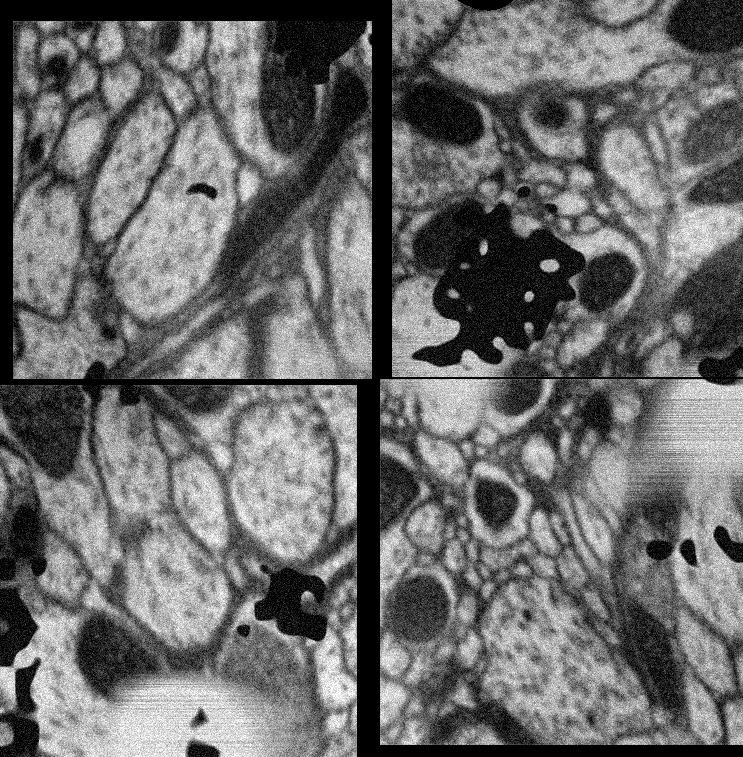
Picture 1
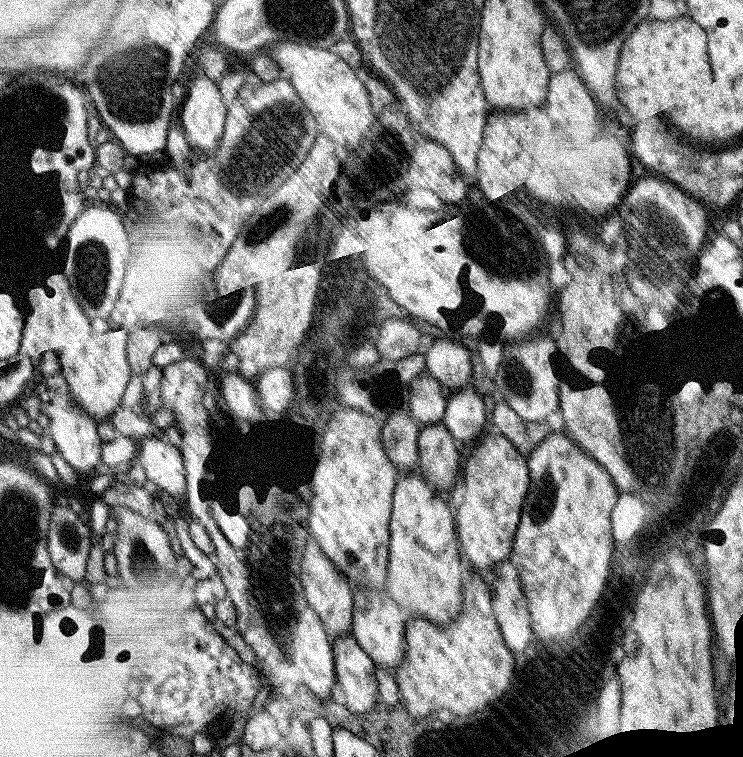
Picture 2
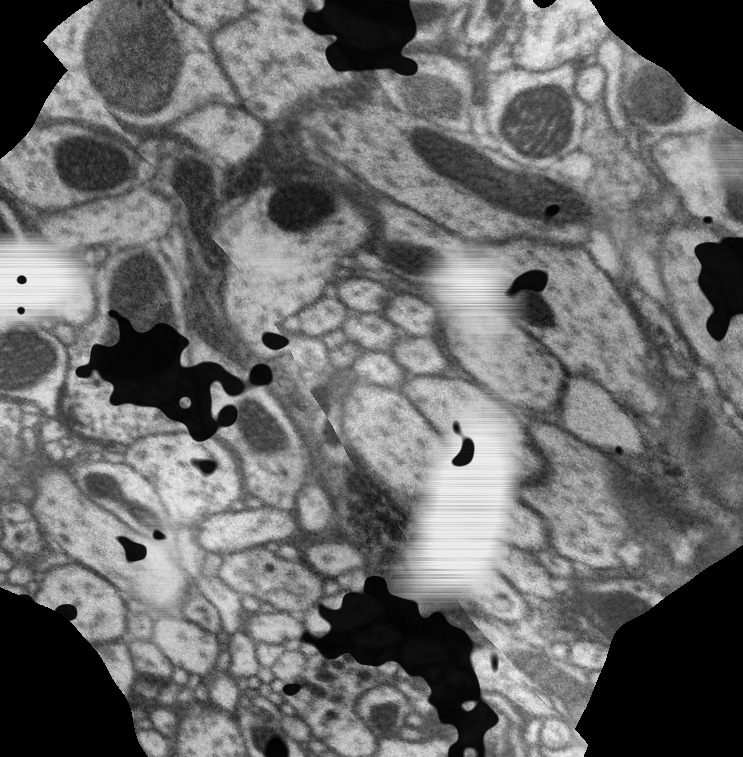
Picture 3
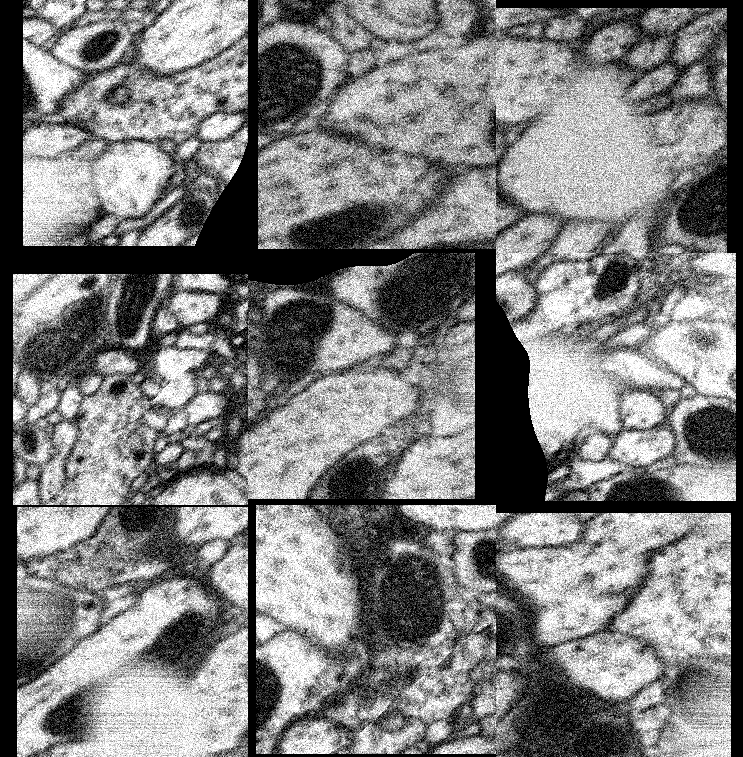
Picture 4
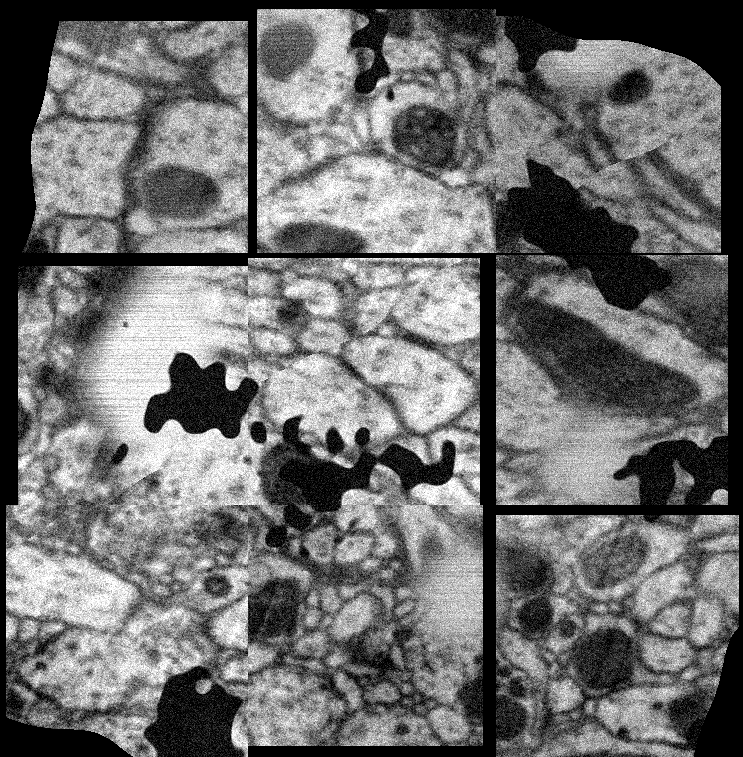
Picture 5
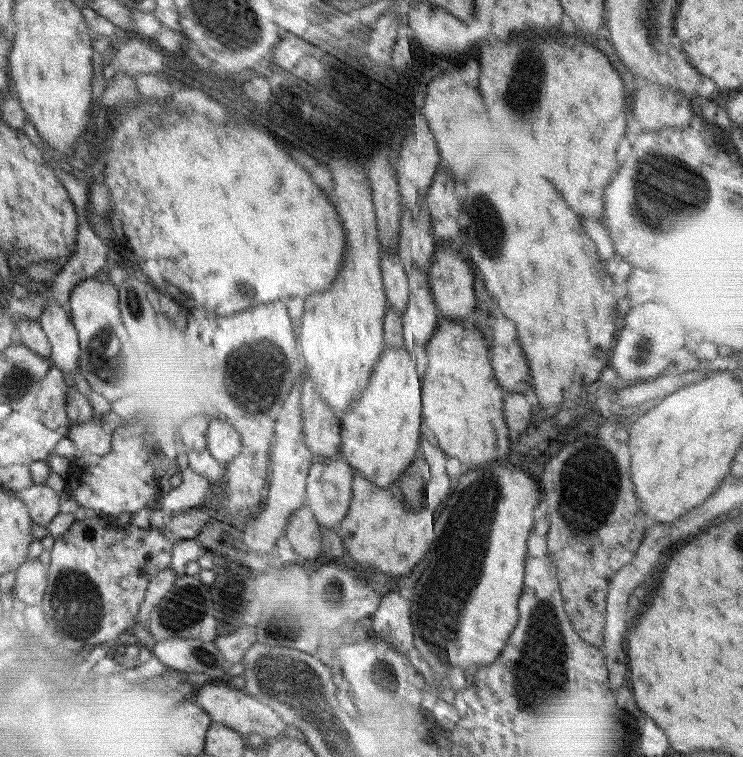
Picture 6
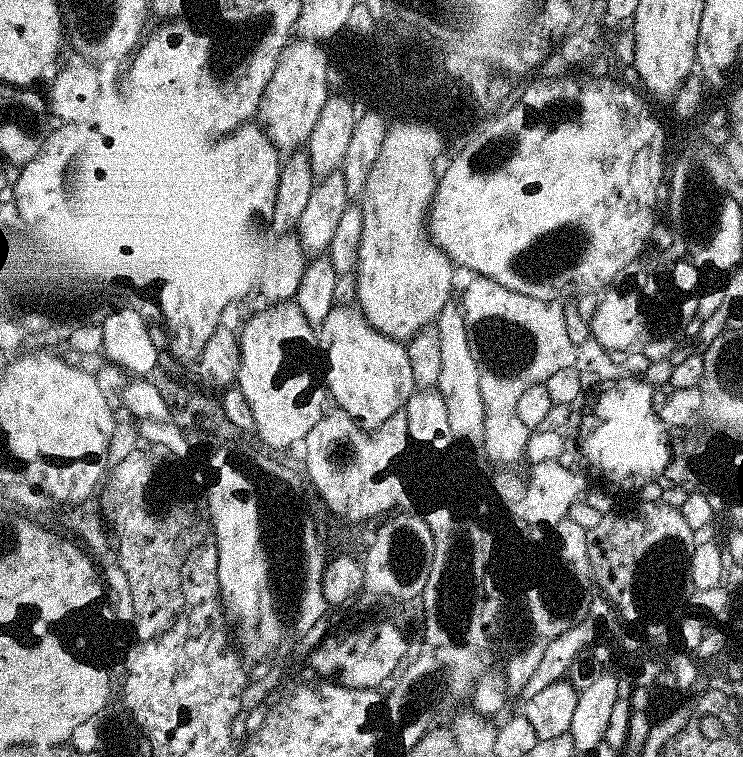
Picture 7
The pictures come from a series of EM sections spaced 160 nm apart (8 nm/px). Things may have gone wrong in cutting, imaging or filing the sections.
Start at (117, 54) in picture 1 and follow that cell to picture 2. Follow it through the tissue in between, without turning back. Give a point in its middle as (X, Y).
(449, 363)

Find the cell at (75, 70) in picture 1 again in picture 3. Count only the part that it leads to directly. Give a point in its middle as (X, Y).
(370, 330)

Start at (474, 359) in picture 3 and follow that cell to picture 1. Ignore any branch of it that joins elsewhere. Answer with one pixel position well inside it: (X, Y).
(131, 164)

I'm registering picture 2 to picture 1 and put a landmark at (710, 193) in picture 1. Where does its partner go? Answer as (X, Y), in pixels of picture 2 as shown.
(283, 212)

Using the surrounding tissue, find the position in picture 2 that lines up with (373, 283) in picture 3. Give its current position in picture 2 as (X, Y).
(470, 339)

